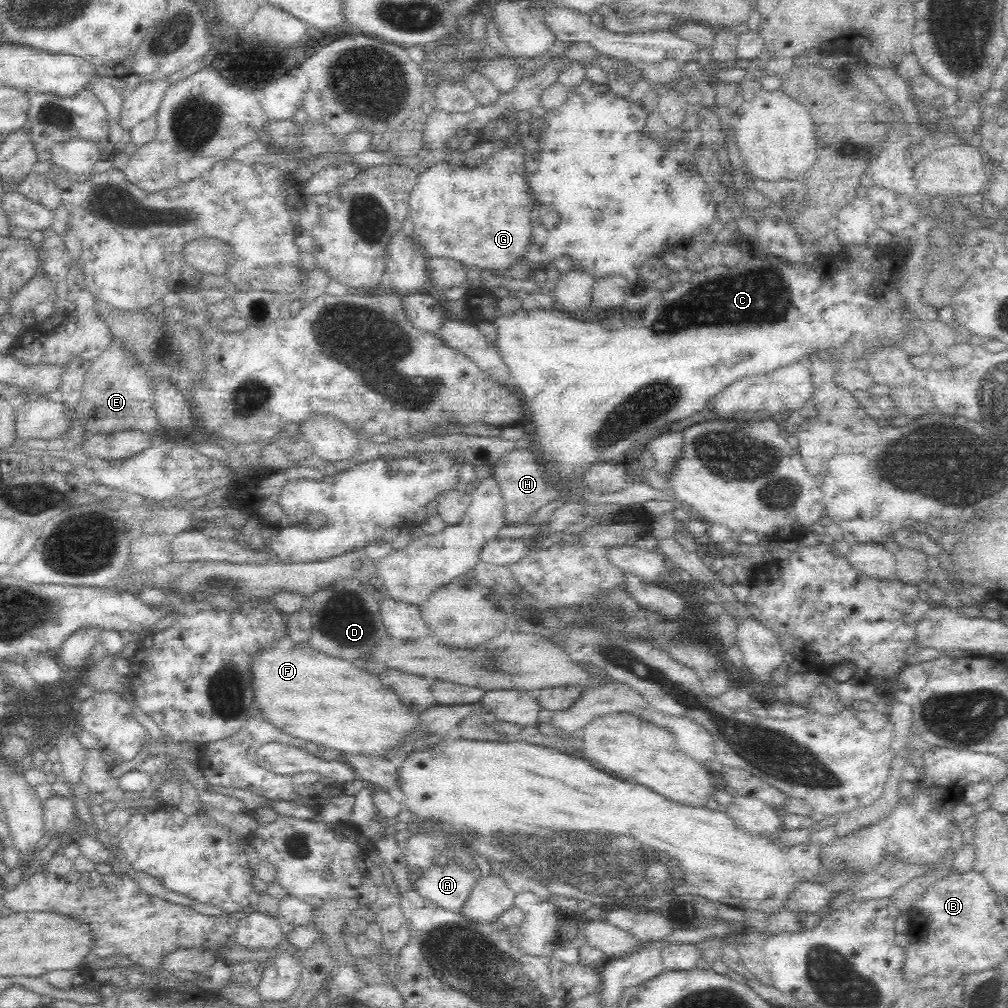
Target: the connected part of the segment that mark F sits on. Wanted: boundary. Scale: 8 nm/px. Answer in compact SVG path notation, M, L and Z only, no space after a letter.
M284 632L284 638L276 638L276 644L260 648L260 654L252 658L252 690L254 703L266 722L274 724L276 728L292 734L294 738L308 740L326 748L334 748L346 754L380 754L382 750L396 746L406 738L418 722L418 714L412 712L398 696L384 688L374 674L368 674L353 662L344 658L323 654L310 647L309 642L294 644L292 638Z

